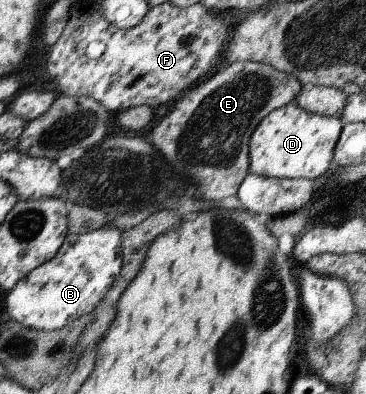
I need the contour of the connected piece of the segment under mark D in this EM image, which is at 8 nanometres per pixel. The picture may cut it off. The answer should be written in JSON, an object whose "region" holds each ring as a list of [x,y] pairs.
{"region":[[[294,101],[271,111],[251,134],[249,173],[264,177],[316,179],[330,169],[343,123],[338,116],[304,111]]]}

